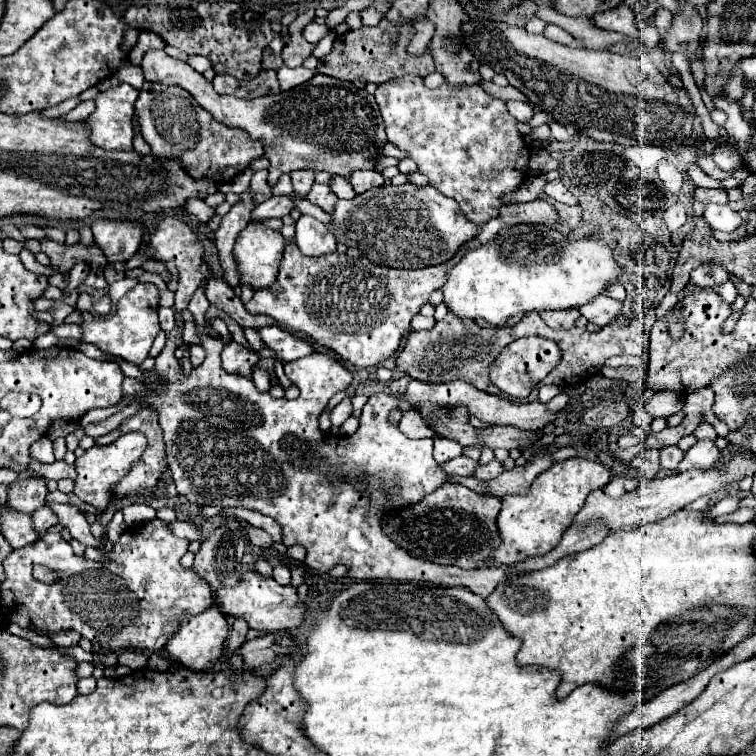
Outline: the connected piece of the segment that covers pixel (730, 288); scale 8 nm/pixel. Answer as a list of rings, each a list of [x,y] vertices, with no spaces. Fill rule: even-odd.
[[[728,281],[728,283],[724,283],[724,285],[716,285],[716,287],[712,287],[712,289],[718,291],[728,303],[734,303],[734,299],[738,297],[738,289],[734,287],[732,281]]]

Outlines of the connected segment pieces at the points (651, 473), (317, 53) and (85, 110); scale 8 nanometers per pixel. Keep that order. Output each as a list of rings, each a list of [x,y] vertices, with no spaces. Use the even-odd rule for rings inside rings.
[[[646,449],[638,459],[634,459],[630,463],[630,467],[634,467],[644,481],[656,479],[658,471],[660,471],[660,451],[658,449],[650,449],[650,451]]]
[[[330,29],[330,31],[328,31],[328,35],[326,35],[326,37],[322,37],[322,41],[318,41],[318,43],[314,45],[314,49],[312,49],[312,55],[314,55],[316,59],[322,59],[322,57],[326,57],[326,55],[330,53],[330,49],[332,49],[332,43],[334,43],[334,39],[336,39],[336,31],[334,31],[334,29]]]
[[[82,101],[82,103],[76,105],[72,111],[68,111],[66,115],[62,115],[62,119],[64,119],[64,121],[82,121],[82,119],[86,119],[92,111],[94,111],[94,101]]]

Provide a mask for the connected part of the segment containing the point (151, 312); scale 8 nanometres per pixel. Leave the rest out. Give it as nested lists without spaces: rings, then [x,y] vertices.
[[[138,283],[134,289],[130,289],[120,301],[118,301],[118,311],[116,315],[106,321],[106,323],[98,323],[92,319],[92,315],[88,311],[82,311],[82,341],[96,345],[98,349],[106,351],[106,353],[114,353],[134,365],[140,365],[152,347],[154,337],[160,331],[158,325],[158,289],[152,283]]]

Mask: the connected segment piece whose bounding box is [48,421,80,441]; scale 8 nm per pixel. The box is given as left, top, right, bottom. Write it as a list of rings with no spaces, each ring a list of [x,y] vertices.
[[[58,421],[58,423],[54,423],[54,427],[48,431],[48,439],[58,439],[58,437],[66,437],[68,433],[72,433],[72,431],[76,431],[80,425],[78,423],[64,423],[64,421]]]

